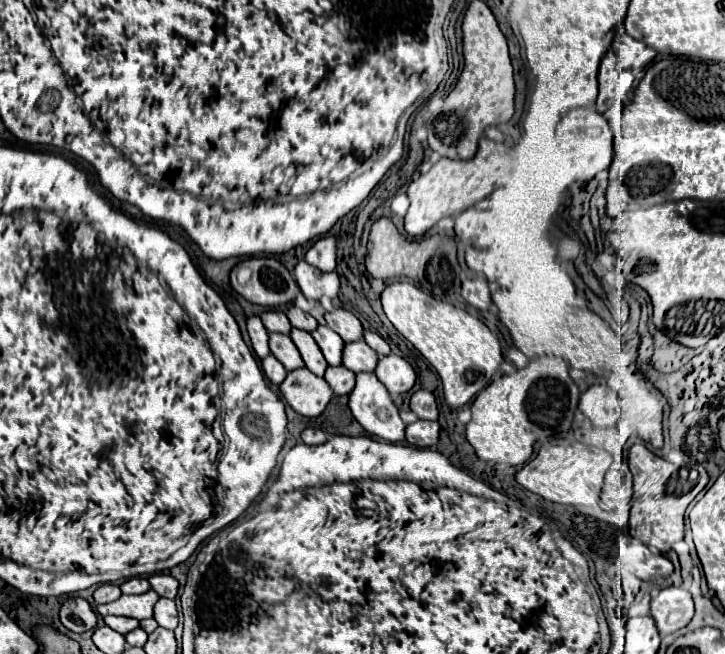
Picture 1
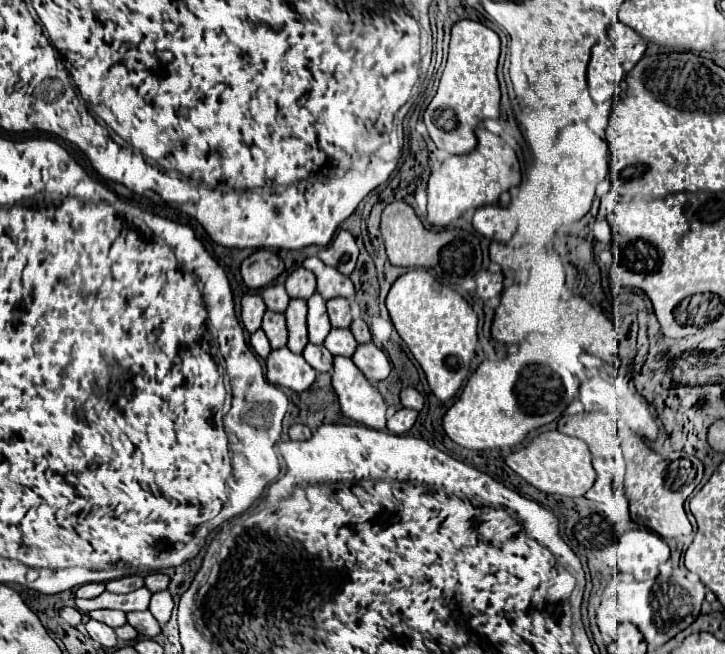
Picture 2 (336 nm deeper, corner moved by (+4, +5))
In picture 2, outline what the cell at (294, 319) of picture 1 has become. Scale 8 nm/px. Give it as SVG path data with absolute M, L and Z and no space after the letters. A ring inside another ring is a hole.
M298 267L296 271L292 271L286 279L286 291L292 299L300 297L300 299L308 299L314 291L316 291L316 277L314 273L310 273L304 267Z

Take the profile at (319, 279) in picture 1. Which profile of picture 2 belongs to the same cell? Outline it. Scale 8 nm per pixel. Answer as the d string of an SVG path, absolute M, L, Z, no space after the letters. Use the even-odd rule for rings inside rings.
M308 257L302 263L308 271L312 271L318 279L318 293L328 301L334 297L352 297L354 295L354 285L350 277L344 277L340 271L334 267L324 265L318 257Z

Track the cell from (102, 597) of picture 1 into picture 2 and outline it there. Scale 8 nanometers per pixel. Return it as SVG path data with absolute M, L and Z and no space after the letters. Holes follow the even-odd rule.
M86 583L82 587L78 587L76 591L76 597L82 597L82 599L92 599L96 595L104 593L104 583Z

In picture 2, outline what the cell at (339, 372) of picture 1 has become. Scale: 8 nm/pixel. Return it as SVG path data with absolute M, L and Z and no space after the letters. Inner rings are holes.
M308 343L306 349L302 351L302 357L318 371L318 373L328 373L332 371L332 353L324 345L314 345Z

